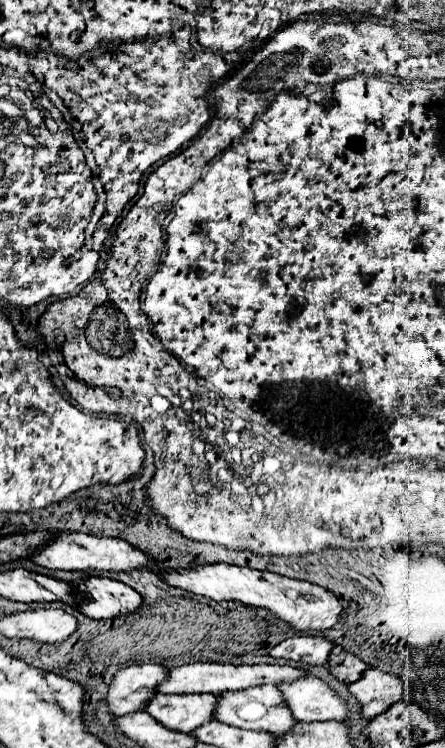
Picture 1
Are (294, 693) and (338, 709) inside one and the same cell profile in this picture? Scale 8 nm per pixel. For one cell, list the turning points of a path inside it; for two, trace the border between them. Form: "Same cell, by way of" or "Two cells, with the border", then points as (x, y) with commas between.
Same cell, by way of (316, 703)

